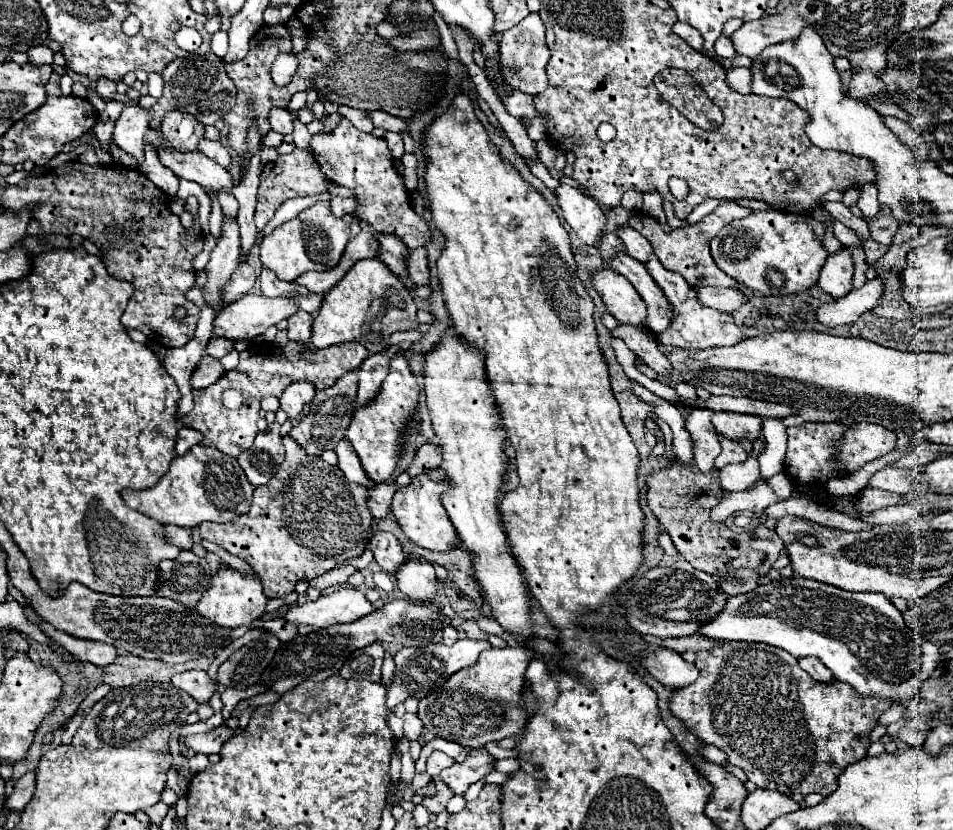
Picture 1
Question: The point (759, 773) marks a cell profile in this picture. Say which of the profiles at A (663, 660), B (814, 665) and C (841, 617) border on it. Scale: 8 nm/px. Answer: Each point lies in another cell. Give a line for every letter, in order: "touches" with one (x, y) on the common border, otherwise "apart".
A: touches (693, 682)
B: touches (811, 676)
C: touches (765, 643)

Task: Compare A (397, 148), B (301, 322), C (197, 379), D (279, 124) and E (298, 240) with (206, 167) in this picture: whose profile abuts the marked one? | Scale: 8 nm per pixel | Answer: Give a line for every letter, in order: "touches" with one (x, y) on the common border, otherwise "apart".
A: apart
B: apart
C: apart
D: apart
E: apart

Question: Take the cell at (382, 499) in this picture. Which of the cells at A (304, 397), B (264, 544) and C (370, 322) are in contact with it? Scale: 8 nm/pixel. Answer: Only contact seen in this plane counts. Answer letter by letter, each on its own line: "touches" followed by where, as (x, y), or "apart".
A: apart
B: touches (367, 504)
C: apart

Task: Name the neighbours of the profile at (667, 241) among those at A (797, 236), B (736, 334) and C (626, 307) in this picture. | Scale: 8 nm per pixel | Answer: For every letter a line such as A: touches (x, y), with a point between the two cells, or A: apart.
A: touches (710, 247)
B: touches (674, 271)
C: apart

